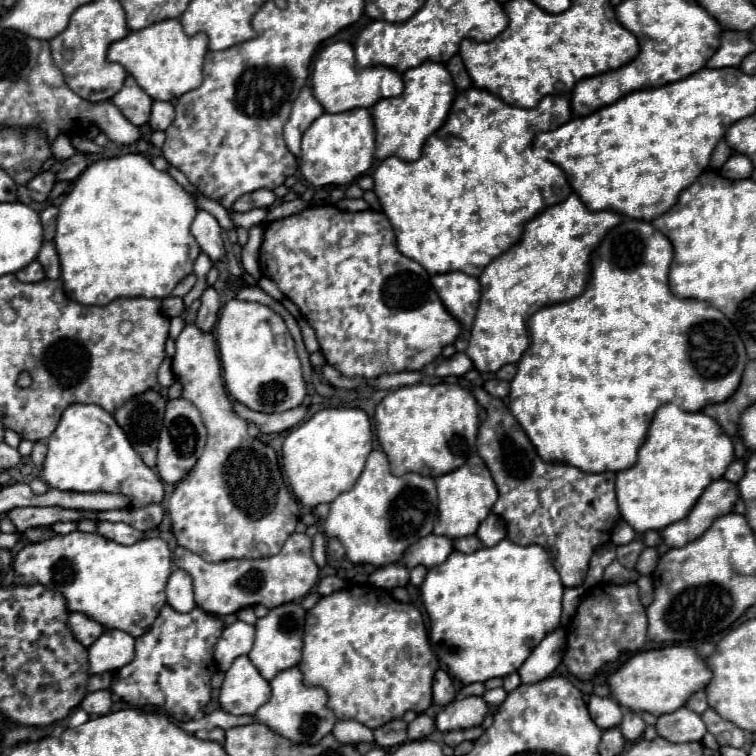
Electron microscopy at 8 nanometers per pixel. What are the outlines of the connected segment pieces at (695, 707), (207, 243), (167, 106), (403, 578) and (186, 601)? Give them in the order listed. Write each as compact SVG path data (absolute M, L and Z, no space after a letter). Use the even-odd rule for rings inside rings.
M699 690L697 694L693 694L685 706L689 706L689 710L693 710L693 712L697 712L697 714L703 714L703 712L709 708L705 692L703 692L703 690Z
M205 210L197 212L197 218L191 224L191 234L199 242L201 252L207 254L211 258L211 262L219 262L225 256L221 226L209 212L205 212Z
M153 102L153 112L149 120L151 130L167 130L173 118L175 118L175 108L171 102Z
M389 564L383 568L377 568L371 576L369 582L377 588L385 588L385 590L393 590L397 586L407 586L409 584L409 570L405 570L405 566L397 566L397 564Z
M173 570L167 580L167 604L177 612L189 612L197 604L193 600L193 584L185 570Z

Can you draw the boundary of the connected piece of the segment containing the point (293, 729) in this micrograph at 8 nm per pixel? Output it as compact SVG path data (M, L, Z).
M289 668L271 680L271 698L257 710L255 720L269 726L273 732L293 740L313 744L329 734L337 722L331 708L327 708L327 692L321 686L307 686L299 668Z

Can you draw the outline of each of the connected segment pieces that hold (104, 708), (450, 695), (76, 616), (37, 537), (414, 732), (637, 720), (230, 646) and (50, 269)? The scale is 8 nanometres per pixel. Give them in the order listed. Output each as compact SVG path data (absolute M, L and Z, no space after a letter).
M99 690L99 692L89 692L85 700L81 702L81 708L91 714L91 716L101 716L111 710L111 692L109 690Z
M437 670L435 674L435 682L433 682L433 702L439 706L445 706L449 702L453 702L455 698L455 688L451 682L451 676L445 670Z
M73 612L69 616L69 626L71 626L75 638L83 646L91 646L105 632L103 624L99 624L97 620L93 620L93 618L89 618L87 614L81 614L81 612Z
M27 528L25 532L21 532L21 538L25 538L27 542L43 542L45 538L53 538L55 534L51 530L41 530L41 528Z
M419 714L419 716L409 724L409 740L427 738L433 730L435 730L433 718L429 718L427 714Z
M627 712L627 714L623 716L621 724L619 724L625 740L631 740L631 742L633 742L633 740L639 740L639 738L643 736L645 726L647 726L647 724L643 722L643 718L641 718L639 714L635 714L635 712Z
M237 620L231 626L227 626L215 646L215 662L219 670L223 672L229 670L235 658L249 654L253 646L253 636L255 636L255 628L247 622Z
M45 242L37 260L45 266L45 274L49 278L59 278L61 276L61 268L59 268L59 256L57 256L57 250L55 250L55 244L53 242Z

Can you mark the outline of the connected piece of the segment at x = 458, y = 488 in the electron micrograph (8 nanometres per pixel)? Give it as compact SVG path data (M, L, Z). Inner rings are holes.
M473 454L465 466L439 476L437 480L437 492L439 492L439 518L435 522L435 534L447 536L451 540L469 536L477 532L477 526L489 516L493 504L497 502L497 486L489 474L489 468L481 460L479 454Z

